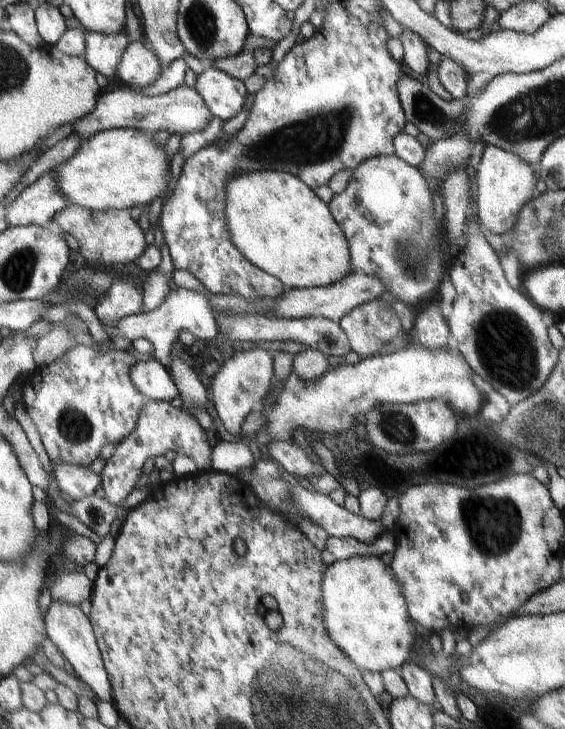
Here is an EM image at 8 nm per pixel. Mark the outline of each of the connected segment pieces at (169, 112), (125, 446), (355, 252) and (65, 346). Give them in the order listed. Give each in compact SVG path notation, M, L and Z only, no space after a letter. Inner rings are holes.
M185 84L155 96L146 96L141 94L140 90L132 88L112 90L111 92L103 90L97 98L96 108L92 113L74 122L70 135L74 134L82 143L100 131L108 129L133 128L151 133L166 129L170 134L179 132L183 135L201 131L212 117L214 117L213 114L207 109L201 96Z
M147 400L140 411L136 428L121 443L115 445L116 451L103 466L101 486L105 490L104 499L108 503L118 505L128 498L136 489L144 462L151 456L162 456L168 450L190 457L200 471L213 470L210 464L213 448L208 437L194 416L186 414L182 409L174 408L168 401Z
M395 154L366 159L353 170L347 189L335 195L328 208L345 234L354 271L362 271L365 275L378 279L397 301L402 301L410 308L418 309L416 304L420 302L432 303L437 300L439 288L446 276L445 262L453 251L446 242L441 242L440 237L434 239L436 234L442 236L443 233L438 230L440 224L436 224L431 190L421 170ZM422 252L429 256L427 265L420 265L416 261L416 256L422 256Z
M56 310L51 319L51 331L45 336L38 337L33 350L38 368L58 360L76 345L91 347L94 344L86 323L78 316L66 310Z

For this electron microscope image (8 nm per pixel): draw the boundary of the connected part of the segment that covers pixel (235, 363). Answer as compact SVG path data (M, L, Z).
M260 346L236 352L221 366L215 366L212 370L212 404L227 432L240 438L241 426L246 416L261 405L272 386L271 382L275 378L272 353Z

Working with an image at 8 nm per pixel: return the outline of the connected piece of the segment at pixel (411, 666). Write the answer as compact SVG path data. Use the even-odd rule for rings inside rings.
M408 661L398 669L399 675L406 683L409 694L421 703L432 708L436 702L436 695L433 689L432 676L415 663Z

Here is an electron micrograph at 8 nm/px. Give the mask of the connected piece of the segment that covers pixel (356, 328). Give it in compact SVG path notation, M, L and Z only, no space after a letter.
M380 298L356 307L338 324L348 337L351 350L361 359L380 355L383 346L402 332L398 315Z

